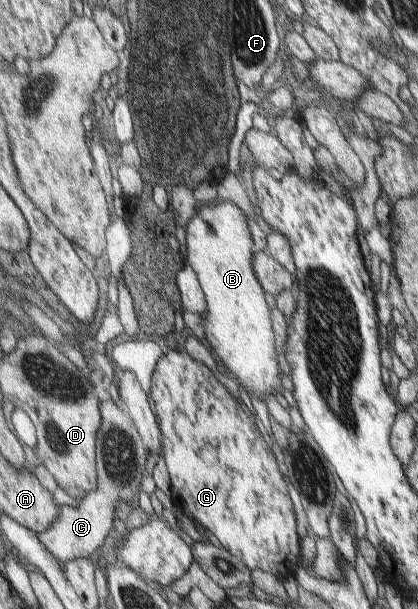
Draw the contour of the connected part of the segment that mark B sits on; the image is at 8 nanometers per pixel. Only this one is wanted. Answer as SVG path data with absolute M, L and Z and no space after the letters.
M218 199L209 205L200 205L189 223L189 261L197 271L201 285L207 293L208 313L202 318L206 336L213 351L223 361L227 371L241 381L241 389L257 393L261 399L267 393L279 393L281 387L282 355L276 346L276 333L273 327L272 309L267 305L265 290L259 281L254 267L256 243L252 238L250 220L245 213L231 201Z

